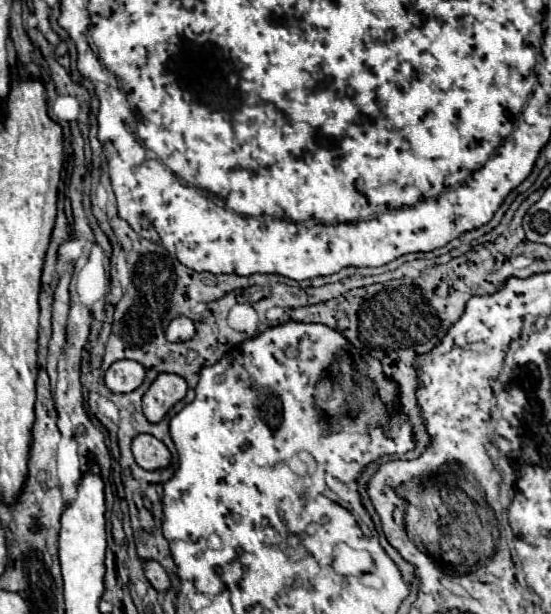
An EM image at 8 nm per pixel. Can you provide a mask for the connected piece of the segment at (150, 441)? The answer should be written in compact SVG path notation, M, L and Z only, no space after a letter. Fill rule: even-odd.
M139 434L133 440L131 450L133 450L135 462L143 470L161 470L171 464L171 454L169 454L167 446L151 434Z

